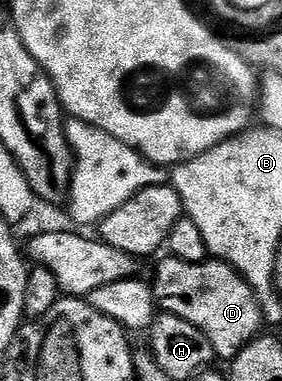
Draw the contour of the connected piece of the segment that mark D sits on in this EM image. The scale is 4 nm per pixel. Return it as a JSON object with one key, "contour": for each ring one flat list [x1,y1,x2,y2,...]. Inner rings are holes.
{"contour":[[172,255,166,259,155,268,156,305,163,312,185,318,185,322,193,322,193,326,209,338,209,346,213,346,220,361,234,360,241,349,265,328,263,311,247,281,234,268,214,258,200,264,185,262]]}

